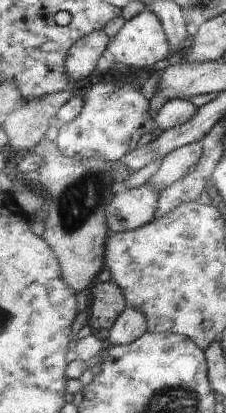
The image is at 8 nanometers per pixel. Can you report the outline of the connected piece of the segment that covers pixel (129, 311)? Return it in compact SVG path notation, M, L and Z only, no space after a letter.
M128 304L119 321L111 331L111 338L108 345L131 344L138 341L146 332L149 331L149 325L146 315L137 307Z

